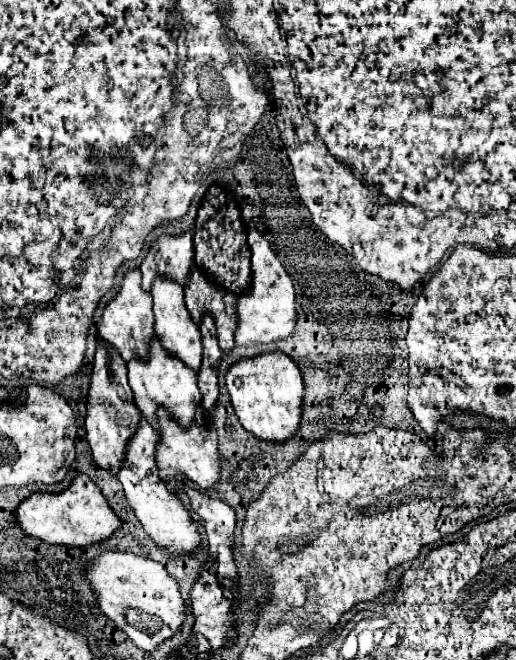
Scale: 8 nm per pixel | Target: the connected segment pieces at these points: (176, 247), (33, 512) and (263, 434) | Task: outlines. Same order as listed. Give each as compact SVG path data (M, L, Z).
M186 230L176 236L162 234L160 238L152 240L152 246L140 264L144 290L150 290L150 284L156 276L168 276L184 284L184 276L188 276L188 268L194 260L192 234L192 230Z
M76 474L70 486L58 494L50 492L34 492L24 498L14 510L16 522L26 536L40 538L48 544L66 544L66 546L86 546L98 540L104 540L114 534L114 530L122 524L120 518L112 512L100 488L86 476Z
M266 352L254 358L242 358L230 364L226 372L226 386L232 398L232 406L240 424L262 440L282 442L292 438L300 424L300 404L304 396L304 384L300 368L284 352Z

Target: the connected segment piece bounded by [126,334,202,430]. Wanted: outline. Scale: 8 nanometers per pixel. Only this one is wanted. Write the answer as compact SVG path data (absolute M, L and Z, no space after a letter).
M154 334L148 342L148 358L132 358L128 364L128 382L134 392L134 402L148 416L148 422L158 430L156 422L156 406L164 406L172 410L172 416L176 416L178 424L188 426L194 418L196 406L200 404L200 390L196 386L196 372L188 368L184 362L180 362L176 356L168 354L160 342L160 338Z

